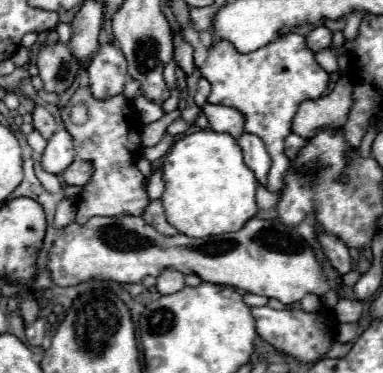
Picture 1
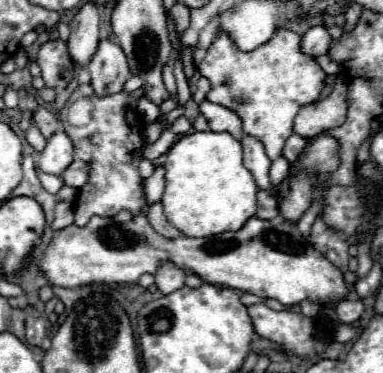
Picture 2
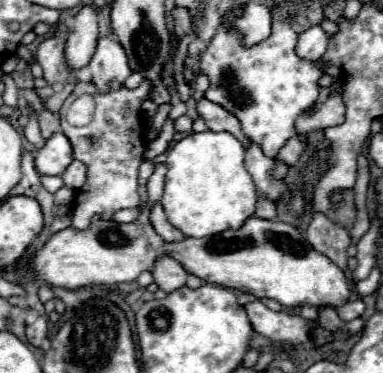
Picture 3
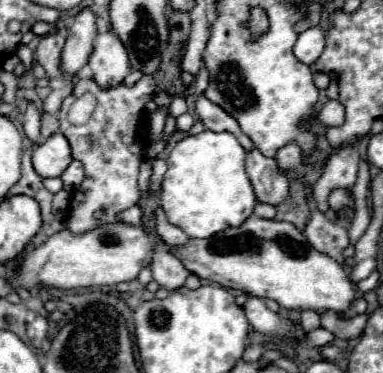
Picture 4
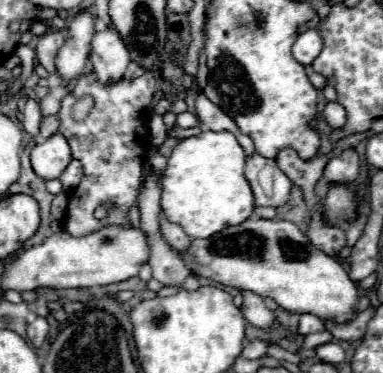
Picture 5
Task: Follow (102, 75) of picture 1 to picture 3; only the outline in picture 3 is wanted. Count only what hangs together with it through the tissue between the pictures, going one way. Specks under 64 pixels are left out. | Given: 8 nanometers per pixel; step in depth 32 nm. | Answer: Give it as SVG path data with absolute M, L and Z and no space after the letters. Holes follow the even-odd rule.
M114 36L98 38L98 46L88 68L92 70L92 84L102 94L122 88L124 80L132 74L126 52Z

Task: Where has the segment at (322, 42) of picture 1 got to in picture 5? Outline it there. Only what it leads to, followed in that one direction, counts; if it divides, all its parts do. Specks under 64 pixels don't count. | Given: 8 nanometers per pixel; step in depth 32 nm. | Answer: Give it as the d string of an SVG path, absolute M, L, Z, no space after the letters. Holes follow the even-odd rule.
M312 28L312 30L306 30L306 32L302 32L298 36L296 44L292 46L292 54L300 64L308 66L308 64L312 64L316 60L316 56L322 52L322 48L324 48L322 36L320 36L320 32L316 28Z

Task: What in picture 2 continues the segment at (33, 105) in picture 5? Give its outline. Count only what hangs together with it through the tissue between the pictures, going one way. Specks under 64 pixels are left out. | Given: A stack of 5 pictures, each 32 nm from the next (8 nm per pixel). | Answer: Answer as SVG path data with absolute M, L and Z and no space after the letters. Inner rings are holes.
M32 124L32 128L26 132L26 140L28 140L28 144L36 150L36 152L42 152L44 150L44 146L46 146L46 138L38 132L38 128Z

